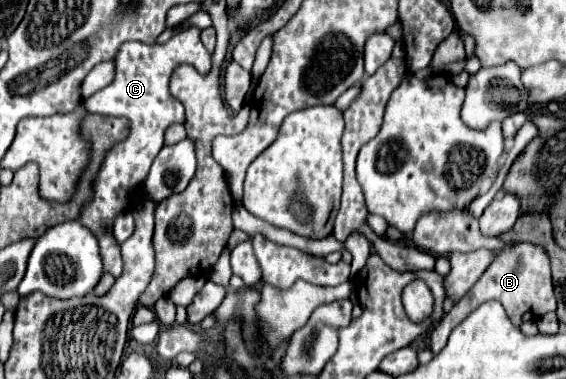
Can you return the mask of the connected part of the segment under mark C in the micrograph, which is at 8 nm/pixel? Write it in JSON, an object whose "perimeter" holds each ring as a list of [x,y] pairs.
{"perimeter":[[[186,27],[180,29],[168,43],[164,45],[144,45],[144,43],[124,43],[120,45],[116,57],[116,75],[114,81],[88,97],[84,101],[86,109],[90,113],[100,113],[108,117],[126,117],[132,125],[132,133],[128,135],[128,141],[122,141],[108,153],[104,159],[104,165],[96,177],[96,193],[92,195],[92,201],[82,209],[80,223],[86,225],[100,241],[100,251],[104,257],[104,271],[112,273],[114,277],[120,277],[122,273],[122,255],[120,255],[120,245],[114,239],[114,235],[108,229],[102,229],[102,223],[112,227],[114,219],[124,213],[132,211],[136,201],[142,201],[142,181],[148,175],[148,169],[156,157],[156,153],[164,145],[164,131],[172,123],[184,123],[184,105],[172,97],[170,93],[170,77],[174,69],[182,63],[193,65],[196,70],[205,75],[210,73],[212,63],[210,63],[210,53],[200,41],[200,29],[196,27]]]}

